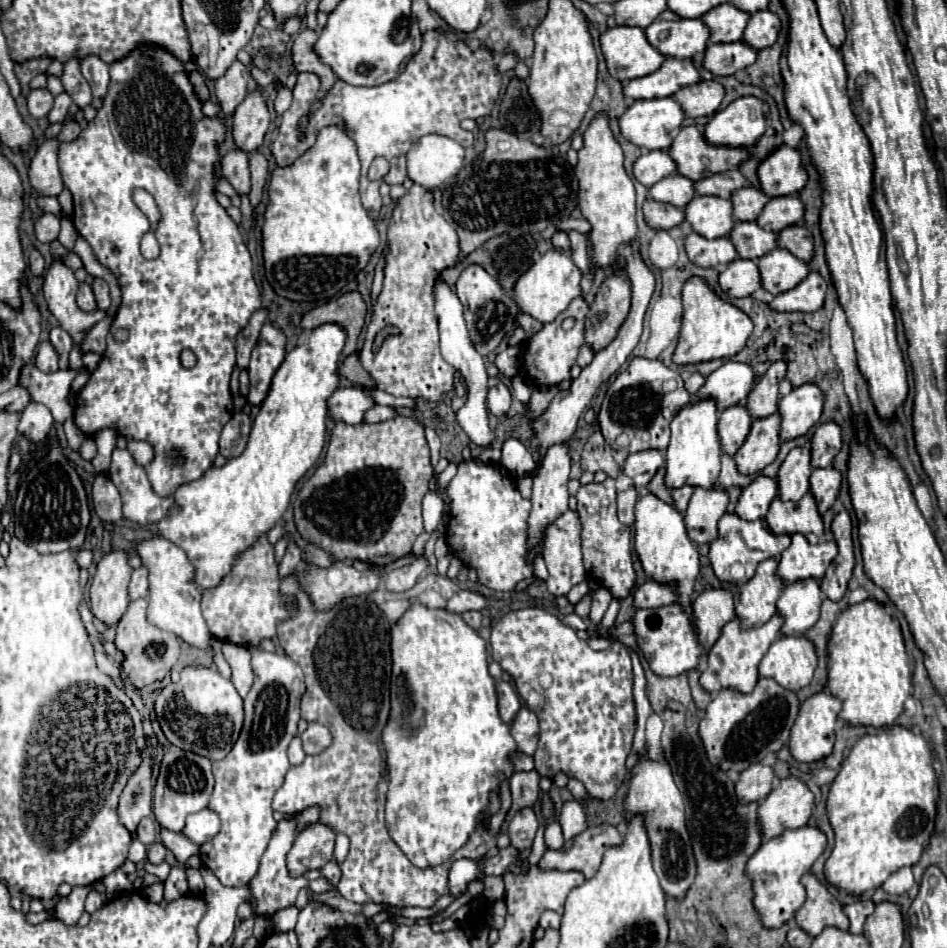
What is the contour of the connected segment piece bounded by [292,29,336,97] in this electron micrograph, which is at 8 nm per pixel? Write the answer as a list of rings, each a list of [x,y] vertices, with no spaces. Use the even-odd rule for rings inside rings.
[[[310,29],[300,31],[294,45],[292,45],[292,61],[294,61],[296,71],[312,71],[320,77],[320,81],[322,81],[320,97],[324,97],[328,93],[330,85],[334,85],[336,77],[334,77],[334,71],[328,65],[318,61],[318,55],[312,49],[316,39],[318,39],[318,33],[314,33]]]

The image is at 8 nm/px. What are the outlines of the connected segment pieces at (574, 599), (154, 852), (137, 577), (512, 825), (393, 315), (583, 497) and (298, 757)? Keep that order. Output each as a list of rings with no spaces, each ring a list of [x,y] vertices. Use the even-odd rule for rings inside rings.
[[[582,581],[582,583],[578,583],[578,585],[574,585],[574,587],[570,589],[570,593],[568,593],[568,601],[570,601],[572,605],[576,605],[588,591],[590,591],[588,581]]]
[[[160,841],[148,845],[148,861],[152,861],[152,863],[162,863],[162,861],[164,861],[164,855],[166,855],[166,847],[164,847]]]
[[[138,567],[138,569],[132,571],[130,585],[128,585],[128,595],[130,595],[130,601],[140,599],[140,597],[148,597],[148,573],[146,573],[146,567]]]
[[[524,807],[520,809],[512,821],[508,823],[508,837],[510,837],[510,843],[524,851],[524,849],[530,849],[532,847],[532,841],[534,841],[534,835],[536,835],[539,827],[539,819],[532,807]]]
[[[412,185],[394,207],[388,223],[388,243],[390,255],[386,259],[384,285],[372,307],[372,319],[358,355],[378,389],[394,397],[424,397],[436,403],[444,393],[452,391],[456,371],[440,355],[438,327],[434,321],[434,283],[444,269],[458,263],[458,235],[434,209],[432,193],[422,185]],[[386,325],[396,325],[400,335],[386,337],[380,351],[372,353],[372,341]]]
[[[606,479],[604,483],[588,483],[582,485],[578,495],[578,517],[580,517],[580,541],[582,541],[582,555],[584,567],[592,581],[598,579],[602,587],[606,587],[616,599],[624,599],[630,595],[636,573],[632,567],[632,553],[630,553],[630,529],[628,525],[618,521],[616,515],[616,485],[614,479]]]
[[[294,737],[294,741],[290,743],[290,747],[288,747],[288,757],[290,757],[290,765],[300,765],[300,763],[304,761],[306,753],[304,753],[304,749],[302,749],[300,737]]]

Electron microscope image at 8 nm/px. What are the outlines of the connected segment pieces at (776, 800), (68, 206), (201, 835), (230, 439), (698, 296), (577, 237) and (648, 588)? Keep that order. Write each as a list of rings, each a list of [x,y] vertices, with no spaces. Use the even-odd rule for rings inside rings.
[[[782,779],[778,789],[774,789],[758,805],[758,825],[764,839],[778,837],[786,829],[804,827],[814,809],[814,795],[810,789],[794,779]]]
[[[65,188],[57,198],[62,207],[62,215],[66,218],[71,218],[73,213],[73,198],[71,193]]]
[[[202,809],[198,813],[192,813],[186,819],[186,825],[182,829],[182,835],[186,839],[190,839],[196,845],[202,845],[206,841],[210,841],[216,833],[220,831],[220,821],[218,815],[210,809]]]
[[[234,413],[232,419],[224,425],[220,435],[220,453],[226,459],[238,457],[244,451],[250,437],[250,427],[252,427],[252,421],[246,413]]]
[[[692,277],[684,285],[684,317],[678,335],[678,345],[674,349],[672,361],[676,365],[702,363],[712,359],[732,357],[746,345],[746,339],[752,333],[752,321],[738,307],[722,301],[700,277]]]
[[[570,231],[568,235],[572,241],[572,261],[582,271],[582,275],[588,275],[590,273],[590,261],[588,261],[586,237],[582,233],[576,233],[576,231]]]
[[[646,581],[642,583],[636,593],[634,593],[634,607],[636,609],[656,609],[656,607],[664,607],[676,601],[676,593],[674,589],[670,589],[670,585],[662,585],[656,581]]]

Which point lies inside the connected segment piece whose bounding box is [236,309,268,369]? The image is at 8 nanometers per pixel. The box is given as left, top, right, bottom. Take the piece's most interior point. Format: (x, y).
(245, 342)

